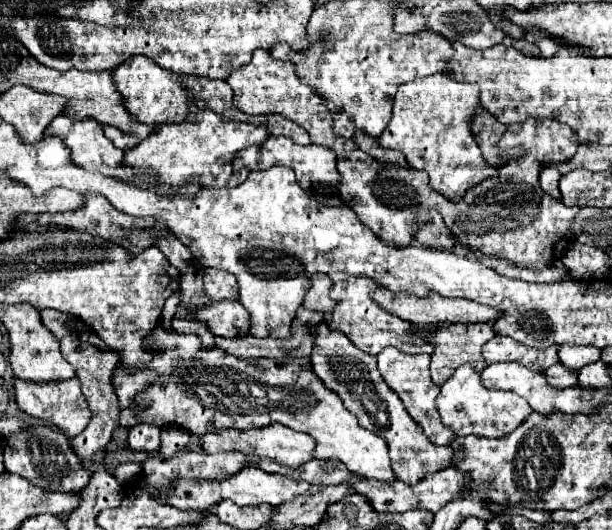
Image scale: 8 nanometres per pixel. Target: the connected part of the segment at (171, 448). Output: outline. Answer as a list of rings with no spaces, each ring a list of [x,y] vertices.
[[[174,425],[164,427],[162,435],[164,435],[162,447],[160,447],[160,451],[154,453],[154,457],[160,457],[160,459],[170,459],[170,457],[174,457],[174,455],[180,453],[182,449],[186,449],[186,445],[188,445],[188,441],[190,441],[190,433],[188,433],[186,429],[174,427]]]

